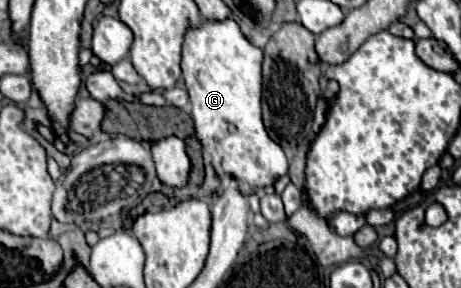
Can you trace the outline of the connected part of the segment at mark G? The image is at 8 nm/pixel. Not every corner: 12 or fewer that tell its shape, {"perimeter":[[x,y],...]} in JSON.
{"perimeter":[[233,19],[185,35],[195,137],[217,177],[289,169],[261,119],[263,51]]}

